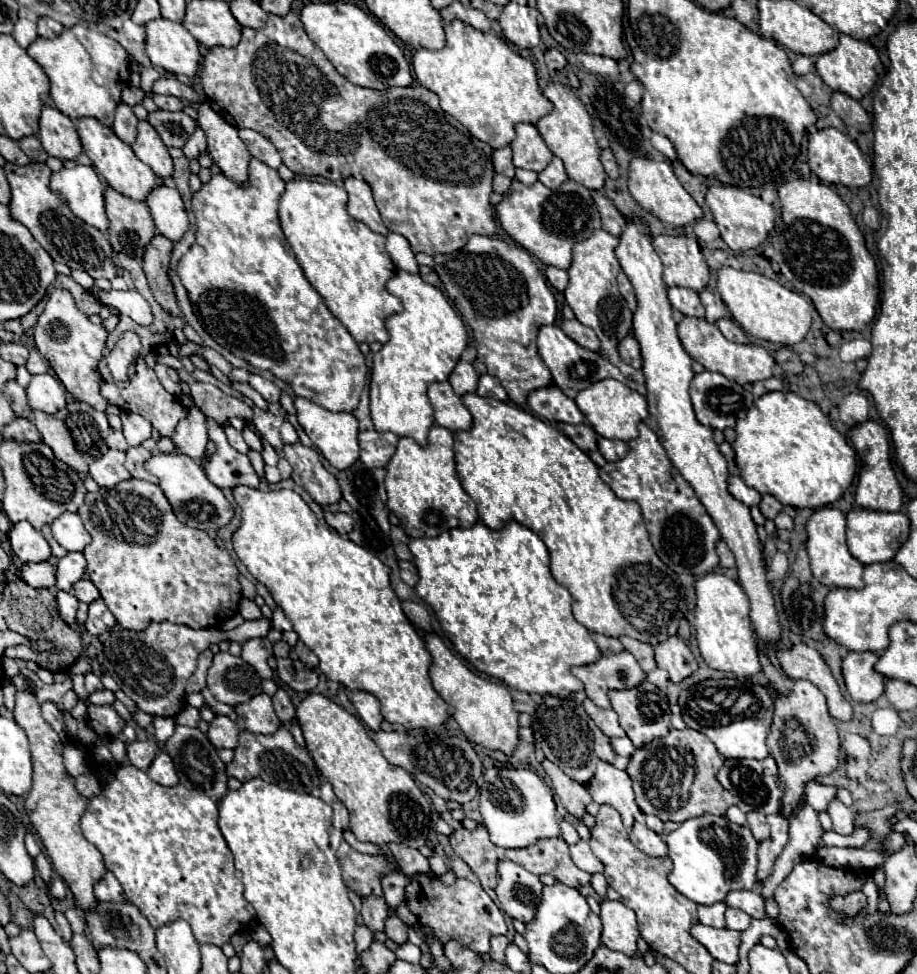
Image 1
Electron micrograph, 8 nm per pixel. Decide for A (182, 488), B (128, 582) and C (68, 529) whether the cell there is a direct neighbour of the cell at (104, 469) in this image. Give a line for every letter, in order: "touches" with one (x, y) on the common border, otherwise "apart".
A: apart
B: touches (115, 484)
C: apart

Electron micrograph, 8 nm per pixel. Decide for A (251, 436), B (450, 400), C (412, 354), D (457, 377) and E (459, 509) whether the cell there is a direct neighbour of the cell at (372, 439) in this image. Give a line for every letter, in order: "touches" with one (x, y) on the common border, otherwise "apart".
A: apart
B: apart
C: touches (388, 431)
D: apart
E: touches (393, 452)

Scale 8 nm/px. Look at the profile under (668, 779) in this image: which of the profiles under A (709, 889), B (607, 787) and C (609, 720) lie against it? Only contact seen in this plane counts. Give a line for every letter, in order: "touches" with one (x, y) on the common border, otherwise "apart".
A: touches (703, 814)
B: touches (633, 792)
C: apart

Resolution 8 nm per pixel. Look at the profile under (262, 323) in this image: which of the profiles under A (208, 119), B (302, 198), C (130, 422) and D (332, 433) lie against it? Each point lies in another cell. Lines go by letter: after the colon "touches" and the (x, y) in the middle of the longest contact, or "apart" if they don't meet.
A: touches (235, 181)
B: touches (304, 273)
C: apart
D: touches (322, 406)

